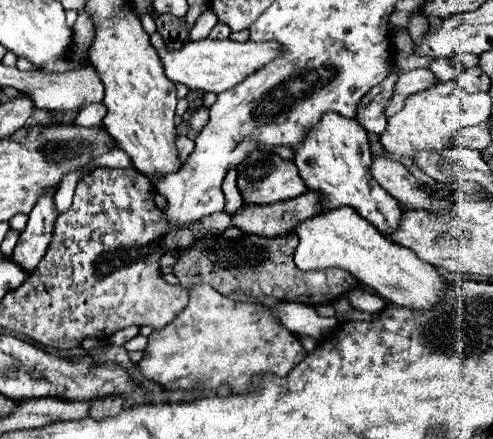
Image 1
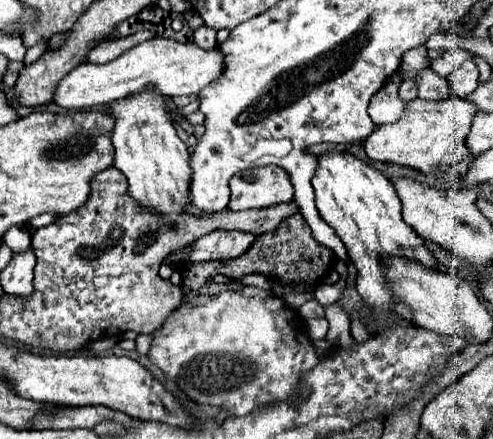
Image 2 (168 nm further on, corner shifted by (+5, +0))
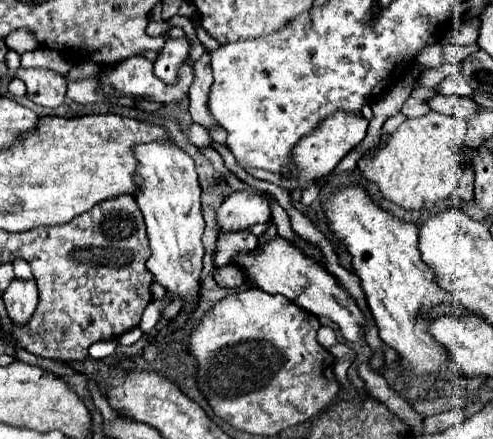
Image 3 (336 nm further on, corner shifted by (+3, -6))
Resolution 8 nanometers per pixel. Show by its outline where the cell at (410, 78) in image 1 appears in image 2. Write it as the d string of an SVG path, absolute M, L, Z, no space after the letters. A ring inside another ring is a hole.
M431 68L421 70L415 76L415 82L419 86L419 98L421 100L441 100L441 98L451 98L453 90L449 90L449 82L435 74Z

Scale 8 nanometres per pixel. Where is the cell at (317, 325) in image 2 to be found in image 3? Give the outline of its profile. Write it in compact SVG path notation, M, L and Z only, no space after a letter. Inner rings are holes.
M321 326L321 328L319 328L319 334L317 334L317 342L319 342L323 348L335 346L335 344L337 344L335 332L333 332L331 328L327 328L327 326Z

